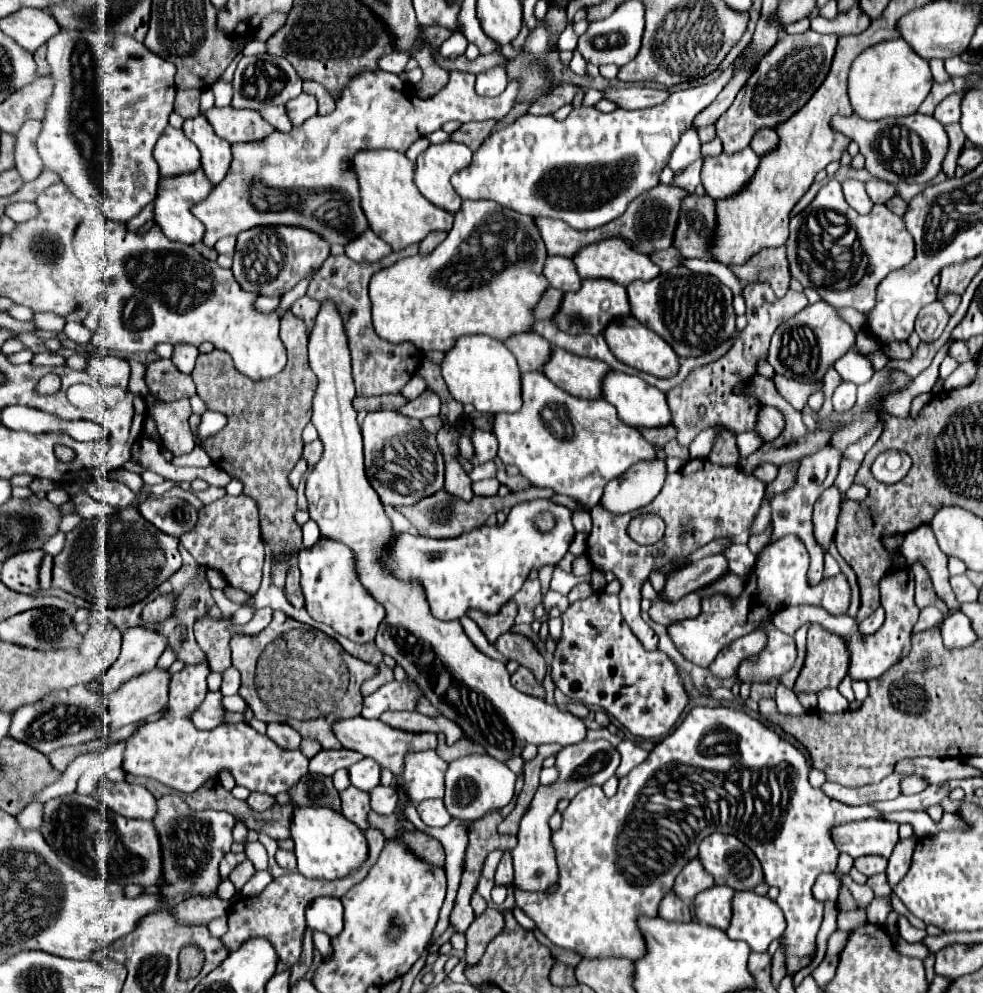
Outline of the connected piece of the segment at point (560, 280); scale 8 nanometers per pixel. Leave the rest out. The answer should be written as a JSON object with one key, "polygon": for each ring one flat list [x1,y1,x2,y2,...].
{"polygon":[[548,257,546,267,544,267,544,275,548,277,552,287,556,287,564,293,576,291,582,285,582,279,578,277,574,261,566,259,566,257]]}

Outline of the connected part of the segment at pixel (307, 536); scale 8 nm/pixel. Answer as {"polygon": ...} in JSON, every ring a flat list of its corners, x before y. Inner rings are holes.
{"polygon":[[310,519,310,521,306,521,306,523,304,523,302,533,304,533,304,545,308,545,308,547,310,547,310,545,316,541,316,537,320,535,320,529,318,529,318,525]]}

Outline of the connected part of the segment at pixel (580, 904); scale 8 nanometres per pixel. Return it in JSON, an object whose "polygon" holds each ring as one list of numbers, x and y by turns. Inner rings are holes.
{"polygon":[[692,707,684,721,664,737,648,755,644,763,634,767,626,777,620,779,618,791,614,797,606,797,602,787,586,787,582,789,562,813,562,827,552,833,552,843,556,849,558,861,558,891,554,895,546,893,516,893,516,905,536,923,536,927,558,947,580,953,586,959,592,957,628,957,630,961,638,961,646,957,648,947,644,935,640,933,638,919,640,917,658,917,658,905,664,895,672,889,672,883,680,869,698,855,698,845,704,837,714,831,732,833,744,845,748,845,762,863,764,881,770,887,778,887,780,895,776,899,778,907,786,917,786,931,782,935,782,945,786,947,786,965,788,973,794,975,802,967,810,963,810,955,816,951,816,933,822,923,822,901,812,895,812,885,820,873,830,873,836,867,840,851,832,841,832,829,836,825,844,825,858,819,888,819,896,823,914,825,914,833,918,837,928,837,940,831,962,829,962,819,956,813,944,813,940,823,934,823,928,813,918,811,900,811,900,813,878,813,870,805,850,807,840,801,830,799,822,789,814,789,808,783,808,763,802,751,784,741,772,729,762,725,758,719,750,715,730,709,730,707],[692,773,702,775,700,789,696,791,692,785],[726,781,734,781,738,793,726,789],[706,787,716,789,716,803,700,803,698,795,706,793],[652,793,680,793,680,795,696,795,696,807,672,809,672,807,656,807,650,805]]}

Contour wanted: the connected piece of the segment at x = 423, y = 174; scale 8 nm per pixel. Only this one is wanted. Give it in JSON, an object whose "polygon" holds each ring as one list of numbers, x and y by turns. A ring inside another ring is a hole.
{"polygon":[[448,141,448,143,440,143,440,145,430,145,418,159,416,159,416,175,414,175,414,183,420,189,420,193,432,201,436,207,446,209,448,213,456,213,462,205,462,199,456,191,452,191,450,185,450,177,454,173,458,173,460,169,466,169,472,163,472,151,466,145]]}

